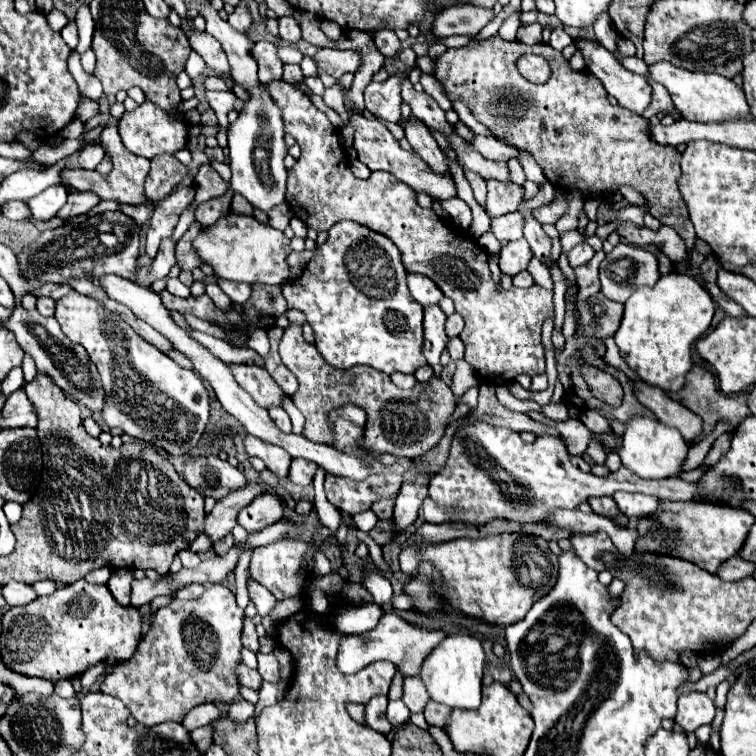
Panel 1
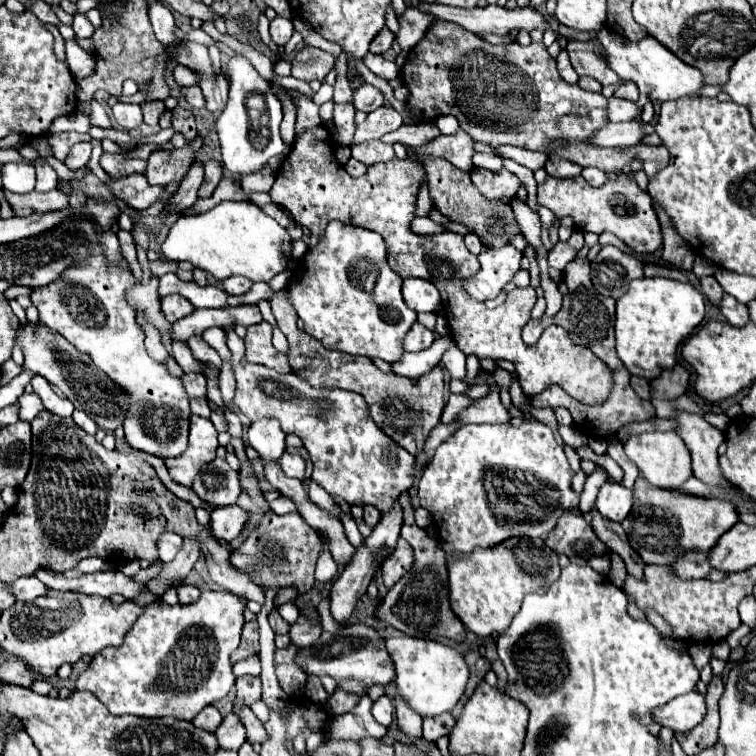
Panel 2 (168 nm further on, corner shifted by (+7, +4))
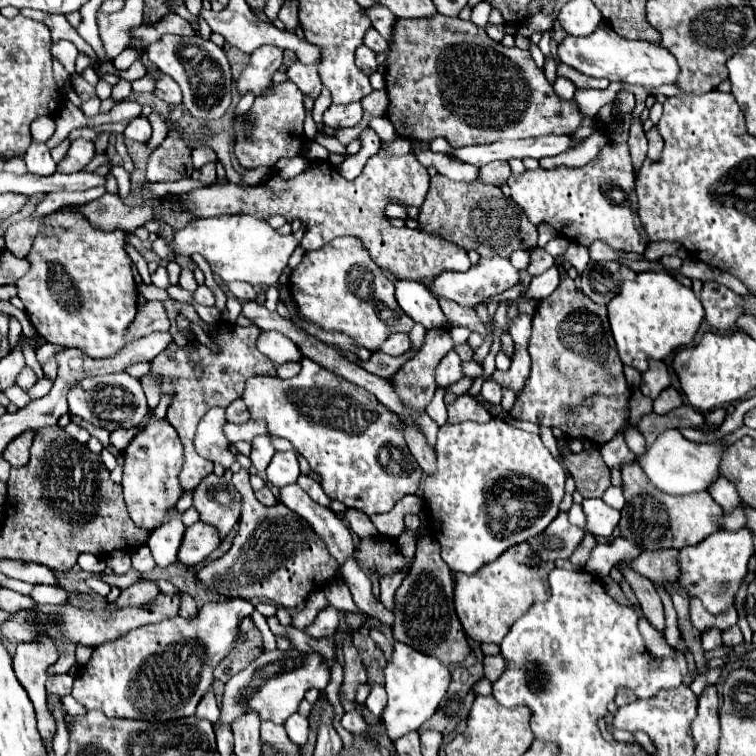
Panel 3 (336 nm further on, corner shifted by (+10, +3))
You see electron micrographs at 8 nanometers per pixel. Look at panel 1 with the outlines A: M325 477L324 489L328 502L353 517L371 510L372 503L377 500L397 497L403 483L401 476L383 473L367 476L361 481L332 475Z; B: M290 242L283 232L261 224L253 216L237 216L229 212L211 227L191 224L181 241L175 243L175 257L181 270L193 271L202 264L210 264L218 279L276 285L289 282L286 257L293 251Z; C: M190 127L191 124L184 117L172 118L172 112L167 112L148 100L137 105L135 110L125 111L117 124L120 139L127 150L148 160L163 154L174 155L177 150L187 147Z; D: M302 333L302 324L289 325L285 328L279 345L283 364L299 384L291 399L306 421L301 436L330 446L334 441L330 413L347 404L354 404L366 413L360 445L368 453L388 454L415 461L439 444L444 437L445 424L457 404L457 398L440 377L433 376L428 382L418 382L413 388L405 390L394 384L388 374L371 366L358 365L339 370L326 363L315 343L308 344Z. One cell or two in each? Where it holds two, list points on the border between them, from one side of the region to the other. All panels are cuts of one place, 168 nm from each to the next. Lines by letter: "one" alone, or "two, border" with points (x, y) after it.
A: one
B: two, border (208, 226), (205, 231), (201, 232), (192, 241), (195, 253), (205, 263)
C: one
D: one

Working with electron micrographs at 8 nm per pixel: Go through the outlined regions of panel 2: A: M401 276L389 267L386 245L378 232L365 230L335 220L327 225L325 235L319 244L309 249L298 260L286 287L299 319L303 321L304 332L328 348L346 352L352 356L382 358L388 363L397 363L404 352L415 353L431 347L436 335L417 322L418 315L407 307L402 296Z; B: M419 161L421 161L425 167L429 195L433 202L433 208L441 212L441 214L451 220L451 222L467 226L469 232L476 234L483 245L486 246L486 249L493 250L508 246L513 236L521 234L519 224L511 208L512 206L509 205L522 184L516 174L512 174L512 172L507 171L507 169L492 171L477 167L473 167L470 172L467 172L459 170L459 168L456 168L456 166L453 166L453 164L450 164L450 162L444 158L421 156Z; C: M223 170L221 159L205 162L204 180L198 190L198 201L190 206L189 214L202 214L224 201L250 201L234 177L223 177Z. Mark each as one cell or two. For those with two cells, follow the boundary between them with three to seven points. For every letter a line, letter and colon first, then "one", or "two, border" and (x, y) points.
A: two, border (416, 321), (404, 334), (402, 340), (404, 351)
B: two, border (470, 172), (469, 176), (472, 184), (487, 199), (508, 203)
C: two, border (222, 176), (208, 197), (198, 199)

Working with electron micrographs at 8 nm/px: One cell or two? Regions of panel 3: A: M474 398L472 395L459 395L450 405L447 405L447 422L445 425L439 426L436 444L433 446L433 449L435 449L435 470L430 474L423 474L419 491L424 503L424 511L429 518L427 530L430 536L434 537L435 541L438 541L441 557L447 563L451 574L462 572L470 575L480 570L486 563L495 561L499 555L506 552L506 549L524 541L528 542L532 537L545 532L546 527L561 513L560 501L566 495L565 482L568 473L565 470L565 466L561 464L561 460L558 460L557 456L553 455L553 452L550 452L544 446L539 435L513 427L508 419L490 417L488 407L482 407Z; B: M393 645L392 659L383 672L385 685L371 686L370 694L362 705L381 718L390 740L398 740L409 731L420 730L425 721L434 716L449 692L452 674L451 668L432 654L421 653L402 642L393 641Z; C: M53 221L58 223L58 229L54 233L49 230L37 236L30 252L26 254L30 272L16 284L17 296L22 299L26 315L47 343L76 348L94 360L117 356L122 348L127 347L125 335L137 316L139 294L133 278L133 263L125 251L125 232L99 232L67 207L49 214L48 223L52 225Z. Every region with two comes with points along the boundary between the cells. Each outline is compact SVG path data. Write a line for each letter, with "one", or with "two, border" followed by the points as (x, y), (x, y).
A: two, border (490, 417), (483, 423), (472, 420), (464, 420), (457, 423), (447, 422)
B: two, border (384, 685), (386, 704), (380, 715), (381, 717)
C: one

